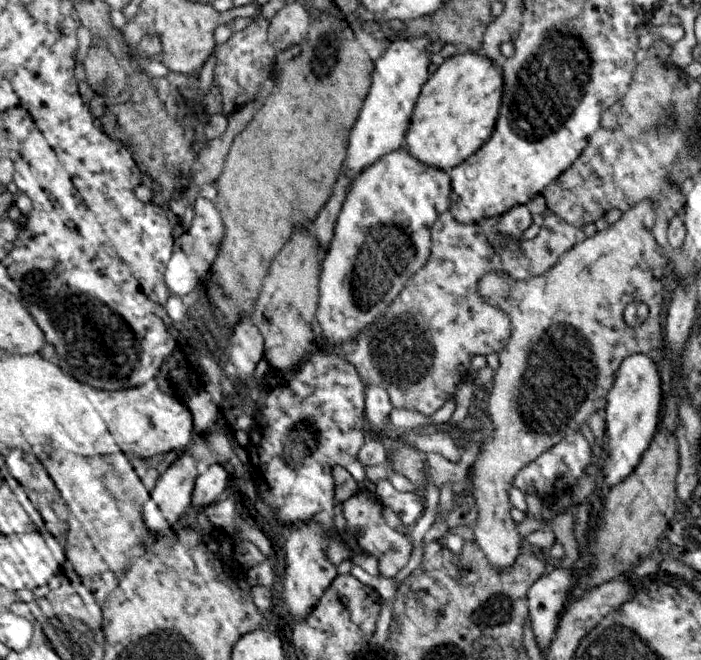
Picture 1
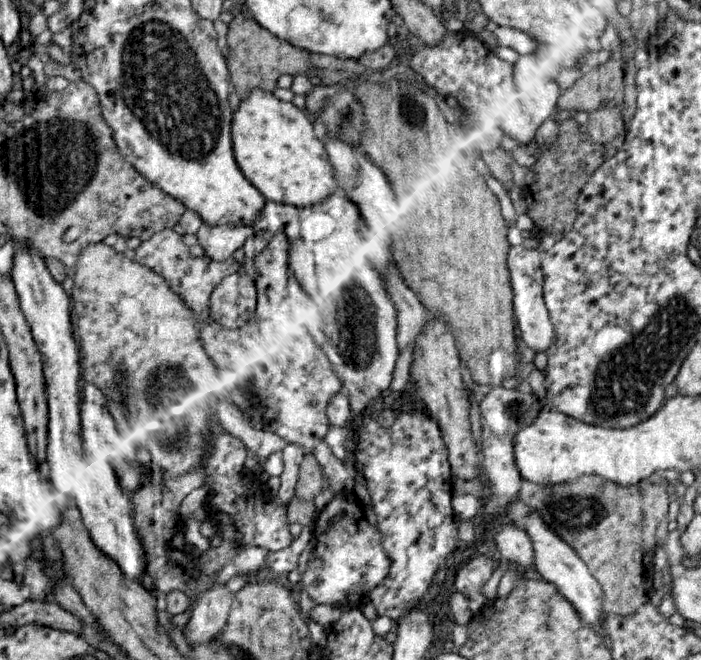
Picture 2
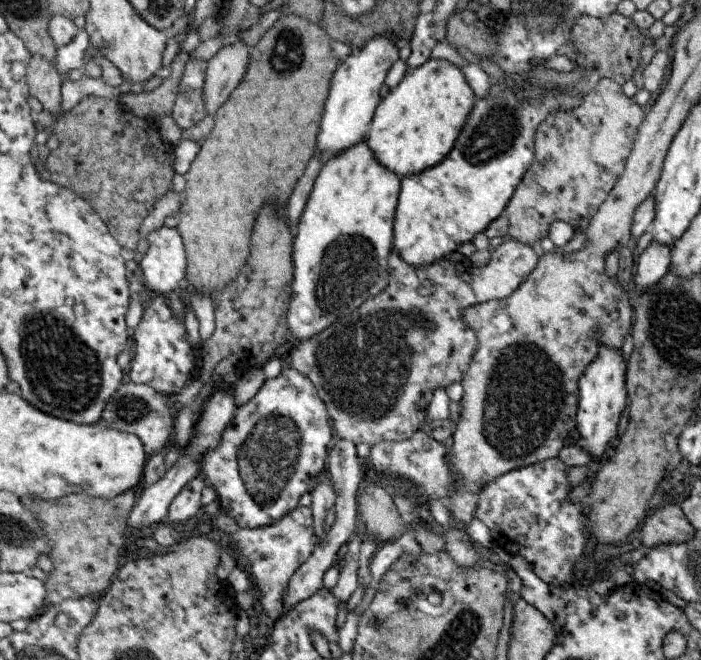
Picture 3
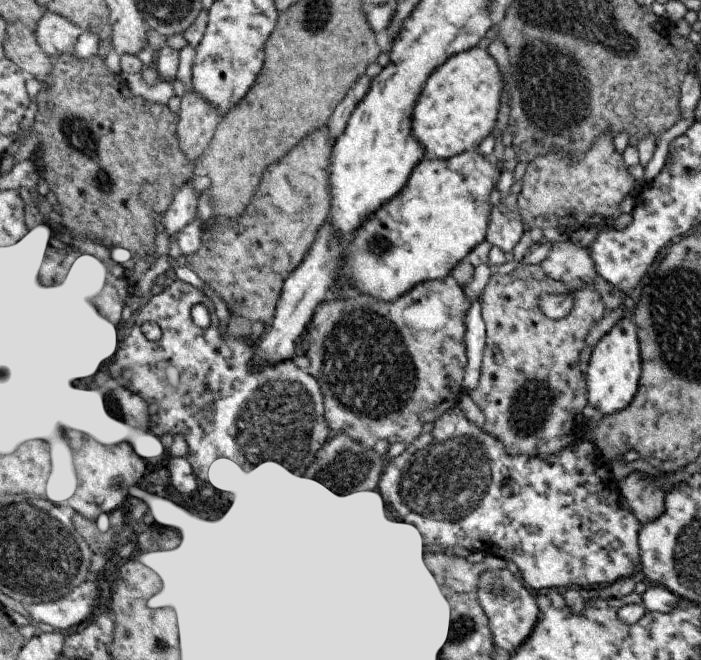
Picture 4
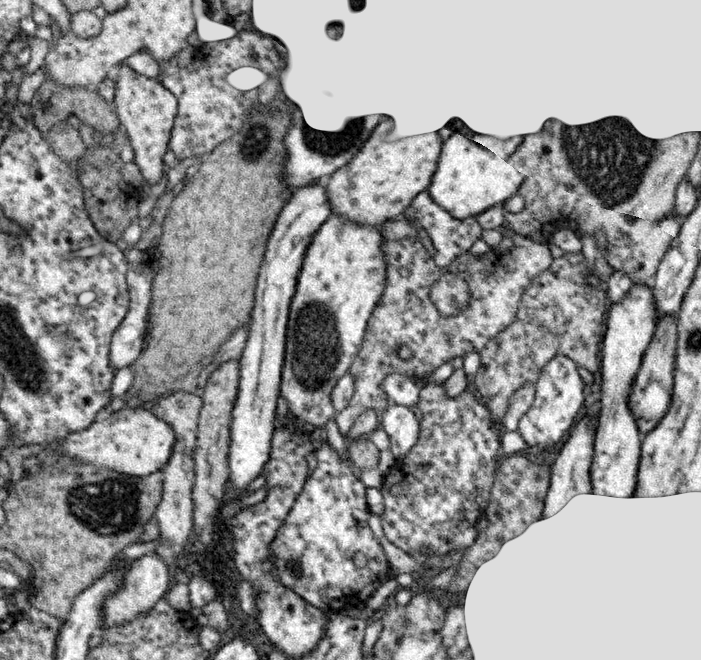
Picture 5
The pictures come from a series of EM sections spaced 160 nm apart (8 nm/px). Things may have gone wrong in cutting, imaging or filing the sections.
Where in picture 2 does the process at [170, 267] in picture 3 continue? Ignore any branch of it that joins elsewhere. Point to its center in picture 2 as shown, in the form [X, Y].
[523, 266]

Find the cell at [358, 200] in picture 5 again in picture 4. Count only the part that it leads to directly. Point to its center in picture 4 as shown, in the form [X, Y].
[457, 110]

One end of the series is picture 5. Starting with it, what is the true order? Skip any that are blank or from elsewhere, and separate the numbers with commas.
5, 2, 1, 3, 4

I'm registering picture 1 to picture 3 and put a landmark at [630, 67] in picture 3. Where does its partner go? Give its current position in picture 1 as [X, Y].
[682, 52]

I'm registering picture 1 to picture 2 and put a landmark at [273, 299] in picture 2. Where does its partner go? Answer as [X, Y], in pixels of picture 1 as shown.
[447, 274]

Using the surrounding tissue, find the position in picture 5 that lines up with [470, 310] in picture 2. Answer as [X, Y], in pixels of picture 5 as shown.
[207, 309]

